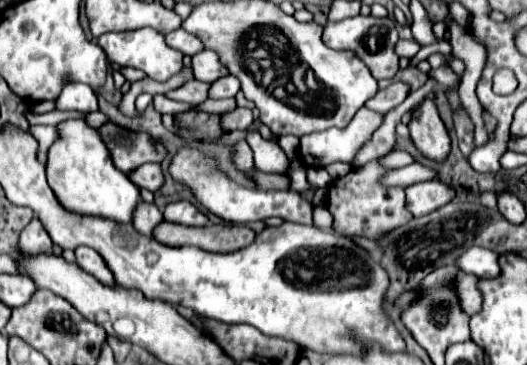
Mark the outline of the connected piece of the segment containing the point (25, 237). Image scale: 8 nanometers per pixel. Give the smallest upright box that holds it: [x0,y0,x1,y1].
[20,217,52,255]

